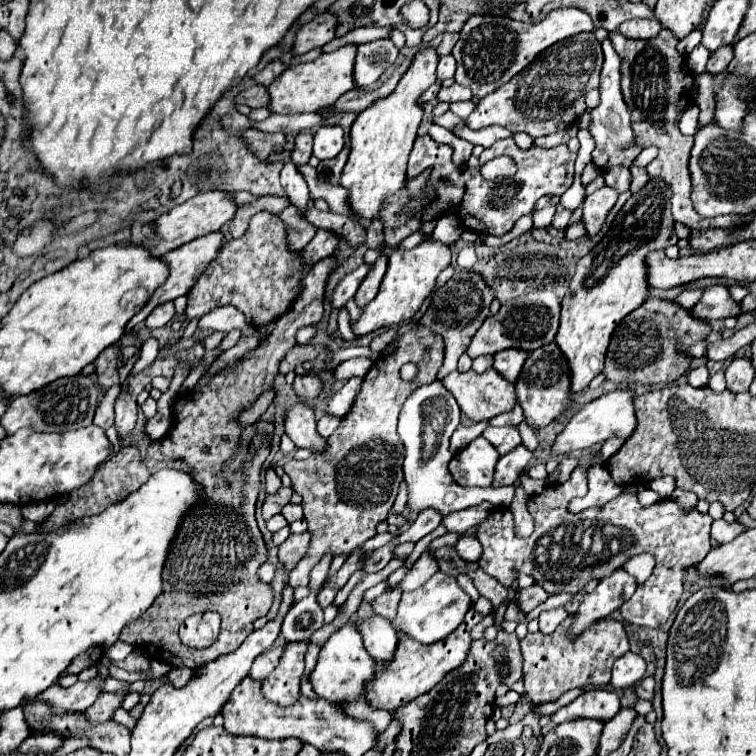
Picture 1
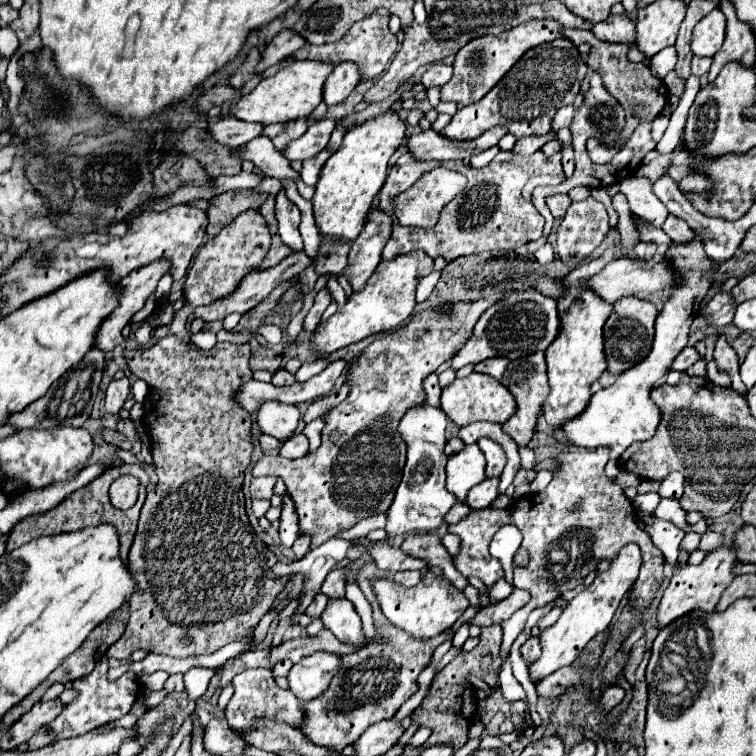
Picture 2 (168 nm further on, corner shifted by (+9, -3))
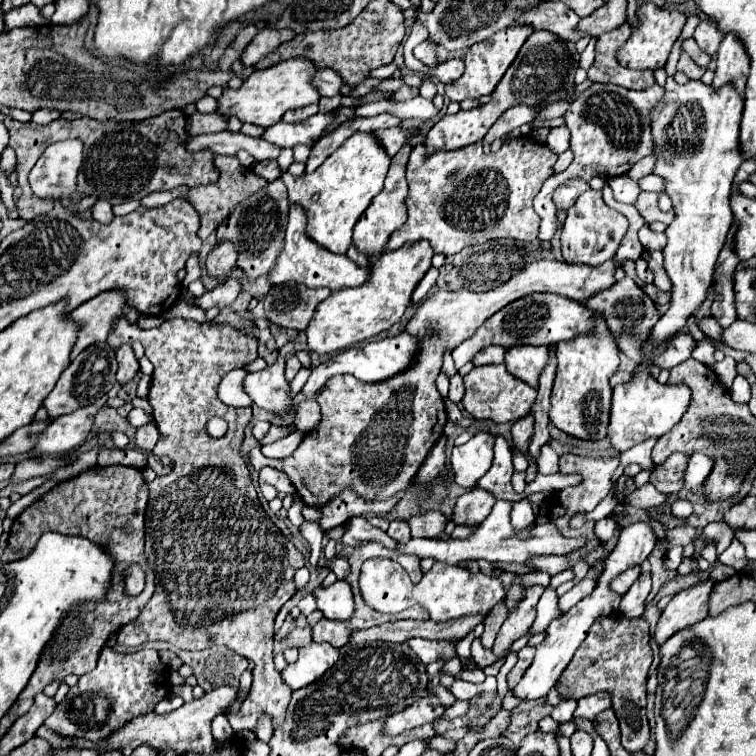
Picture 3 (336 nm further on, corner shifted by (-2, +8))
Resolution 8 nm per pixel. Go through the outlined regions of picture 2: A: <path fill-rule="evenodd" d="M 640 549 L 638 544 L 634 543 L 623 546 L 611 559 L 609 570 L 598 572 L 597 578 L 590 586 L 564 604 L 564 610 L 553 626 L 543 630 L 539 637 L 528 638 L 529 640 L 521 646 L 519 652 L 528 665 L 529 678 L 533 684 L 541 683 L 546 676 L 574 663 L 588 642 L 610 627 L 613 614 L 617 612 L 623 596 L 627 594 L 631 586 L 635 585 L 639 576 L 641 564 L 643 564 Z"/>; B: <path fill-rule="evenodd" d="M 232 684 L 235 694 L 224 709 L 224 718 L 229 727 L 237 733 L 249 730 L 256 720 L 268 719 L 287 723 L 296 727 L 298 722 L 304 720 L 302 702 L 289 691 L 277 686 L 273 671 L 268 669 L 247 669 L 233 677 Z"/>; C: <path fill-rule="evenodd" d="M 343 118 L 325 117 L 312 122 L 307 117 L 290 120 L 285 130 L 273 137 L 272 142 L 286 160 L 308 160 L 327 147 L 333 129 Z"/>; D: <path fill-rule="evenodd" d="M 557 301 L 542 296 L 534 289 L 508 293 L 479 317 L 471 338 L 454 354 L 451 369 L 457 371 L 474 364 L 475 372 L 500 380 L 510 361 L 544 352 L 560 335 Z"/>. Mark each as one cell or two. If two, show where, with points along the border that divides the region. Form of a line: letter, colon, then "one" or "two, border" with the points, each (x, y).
A: two, border (539, 637), (541, 653), (528, 665)
B: one
C: two, border (310, 122), (305, 131), (300, 136), (291, 139), (281, 149), (282, 151)
D: two, border (509, 361), (505, 357), (494, 356), (483, 359), (475, 365)

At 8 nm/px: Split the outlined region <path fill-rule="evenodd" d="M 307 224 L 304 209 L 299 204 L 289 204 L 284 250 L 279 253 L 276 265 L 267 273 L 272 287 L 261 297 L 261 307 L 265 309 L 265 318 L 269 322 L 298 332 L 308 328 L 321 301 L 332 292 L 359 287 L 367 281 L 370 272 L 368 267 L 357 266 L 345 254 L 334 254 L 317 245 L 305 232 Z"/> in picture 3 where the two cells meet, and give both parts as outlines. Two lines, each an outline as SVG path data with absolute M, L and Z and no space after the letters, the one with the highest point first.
M289 204L284 250L279 253L276 265L267 273L269 283L282 284L295 281L311 288L324 287L332 292L364 284L370 272L369 268L357 266L345 254L334 254L328 249L321 248L321 245L317 245L316 241L309 237L308 232L305 232L307 224L308 218L305 216L304 209L299 204Z
M295 281L272 284L270 291L262 296L261 307L265 309L265 318L273 324L294 331L305 331L309 321L321 301L328 298L332 290L311 288Z

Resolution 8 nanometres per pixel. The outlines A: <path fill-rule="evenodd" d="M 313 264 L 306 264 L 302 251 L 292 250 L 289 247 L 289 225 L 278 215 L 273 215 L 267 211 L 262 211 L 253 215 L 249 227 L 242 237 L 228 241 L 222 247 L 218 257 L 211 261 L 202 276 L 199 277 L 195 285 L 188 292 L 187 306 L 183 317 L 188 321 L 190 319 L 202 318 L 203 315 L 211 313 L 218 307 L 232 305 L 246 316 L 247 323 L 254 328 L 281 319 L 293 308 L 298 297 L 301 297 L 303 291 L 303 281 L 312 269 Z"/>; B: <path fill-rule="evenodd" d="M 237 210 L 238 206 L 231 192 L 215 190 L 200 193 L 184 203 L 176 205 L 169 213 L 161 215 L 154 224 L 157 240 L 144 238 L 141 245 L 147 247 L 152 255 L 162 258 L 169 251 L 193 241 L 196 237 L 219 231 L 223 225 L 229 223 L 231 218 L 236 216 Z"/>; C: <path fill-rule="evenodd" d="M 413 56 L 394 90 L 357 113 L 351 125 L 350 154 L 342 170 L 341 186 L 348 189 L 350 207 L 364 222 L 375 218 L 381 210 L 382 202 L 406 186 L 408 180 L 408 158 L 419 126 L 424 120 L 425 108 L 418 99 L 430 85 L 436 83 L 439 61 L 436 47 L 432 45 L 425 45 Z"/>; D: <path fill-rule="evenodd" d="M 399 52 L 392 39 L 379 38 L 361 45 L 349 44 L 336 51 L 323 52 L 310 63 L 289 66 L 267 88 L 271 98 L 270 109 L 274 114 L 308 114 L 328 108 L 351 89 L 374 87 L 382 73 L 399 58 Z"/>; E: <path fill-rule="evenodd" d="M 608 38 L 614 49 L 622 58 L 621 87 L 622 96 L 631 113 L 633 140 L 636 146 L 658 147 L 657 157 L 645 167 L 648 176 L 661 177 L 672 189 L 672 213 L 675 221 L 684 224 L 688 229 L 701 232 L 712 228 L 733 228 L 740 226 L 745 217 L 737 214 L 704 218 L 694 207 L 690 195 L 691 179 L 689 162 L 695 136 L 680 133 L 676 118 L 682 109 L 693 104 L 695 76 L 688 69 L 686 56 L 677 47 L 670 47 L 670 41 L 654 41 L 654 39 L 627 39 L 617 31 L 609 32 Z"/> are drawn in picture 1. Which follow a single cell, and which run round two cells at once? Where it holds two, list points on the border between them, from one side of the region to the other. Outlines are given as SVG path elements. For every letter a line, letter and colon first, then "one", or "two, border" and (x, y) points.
A: one
B: one
C: one
D: two, border (357, 45), (353, 66), (355, 87)
E: one

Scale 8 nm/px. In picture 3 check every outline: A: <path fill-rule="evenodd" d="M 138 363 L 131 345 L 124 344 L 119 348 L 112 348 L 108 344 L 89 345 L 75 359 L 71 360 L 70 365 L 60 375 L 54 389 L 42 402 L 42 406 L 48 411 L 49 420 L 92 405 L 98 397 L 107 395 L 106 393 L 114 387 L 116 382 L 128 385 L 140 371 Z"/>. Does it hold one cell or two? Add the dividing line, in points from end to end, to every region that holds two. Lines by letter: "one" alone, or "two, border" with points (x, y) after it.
A: two, border (115, 348), (115, 379), (117, 381)

